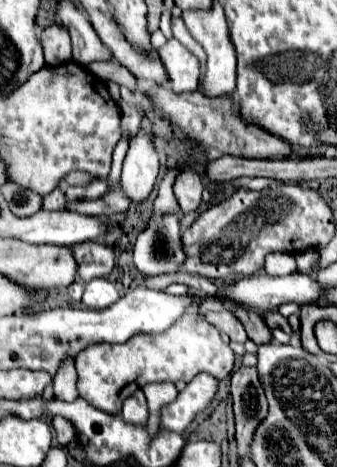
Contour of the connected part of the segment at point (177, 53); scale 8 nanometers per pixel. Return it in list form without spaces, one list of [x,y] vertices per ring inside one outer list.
[[[168,39],[164,47],[158,49],[160,61],[168,73],[170,87],[174,93],[196,91],[200,79],[200,61],[190,53],[178,39]]]

